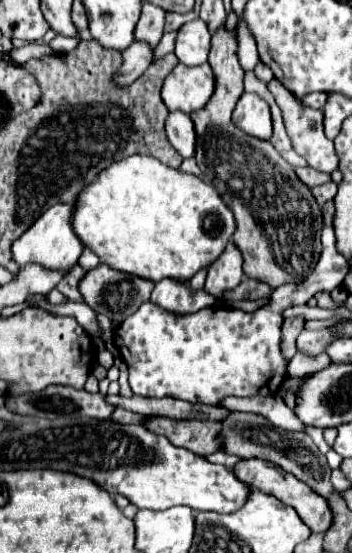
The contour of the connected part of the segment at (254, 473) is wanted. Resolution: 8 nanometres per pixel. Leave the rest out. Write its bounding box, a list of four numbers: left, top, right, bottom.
[234,459,332,533]

